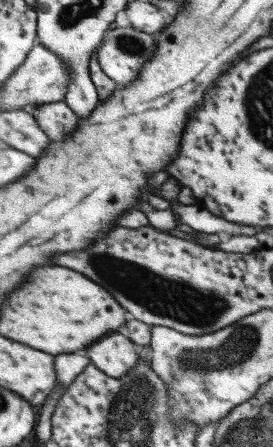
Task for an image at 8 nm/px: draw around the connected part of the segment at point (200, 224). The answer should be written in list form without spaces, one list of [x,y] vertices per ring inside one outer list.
[[[170,203],[171,209],[177,213],[182,223],[187,224],[193,230],[203,233],[227,233],[232,236],[249,235],[255,236],[257,227],[239,225],[232,221],[227,221],[223,217],[217,217],[214,213],[207,211],[200,204],[184,205],[183,203]]]

